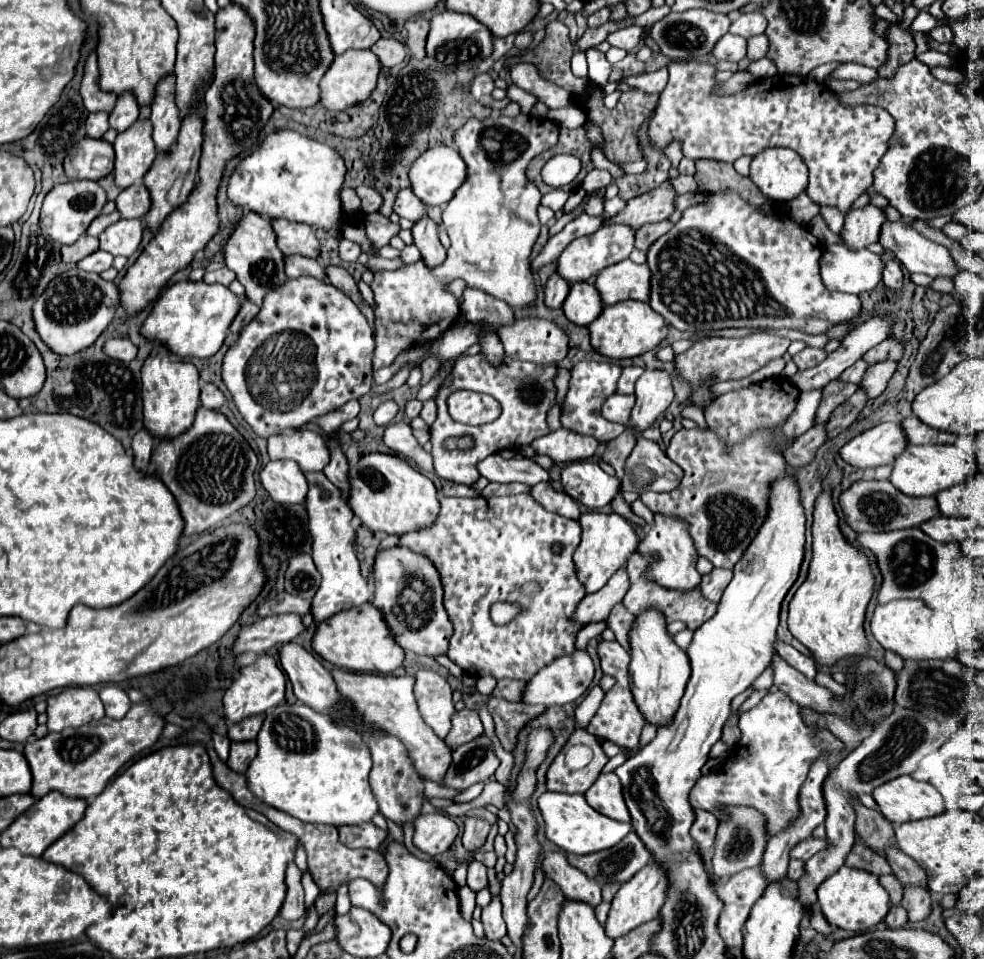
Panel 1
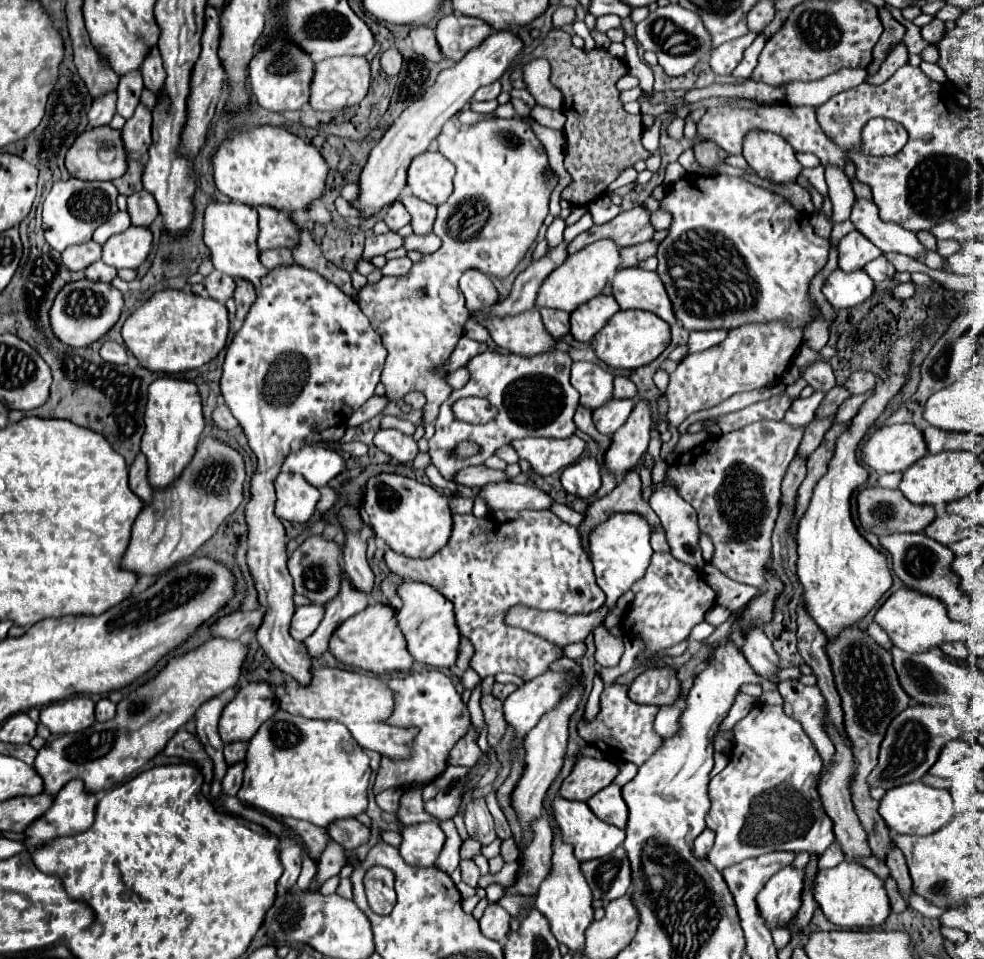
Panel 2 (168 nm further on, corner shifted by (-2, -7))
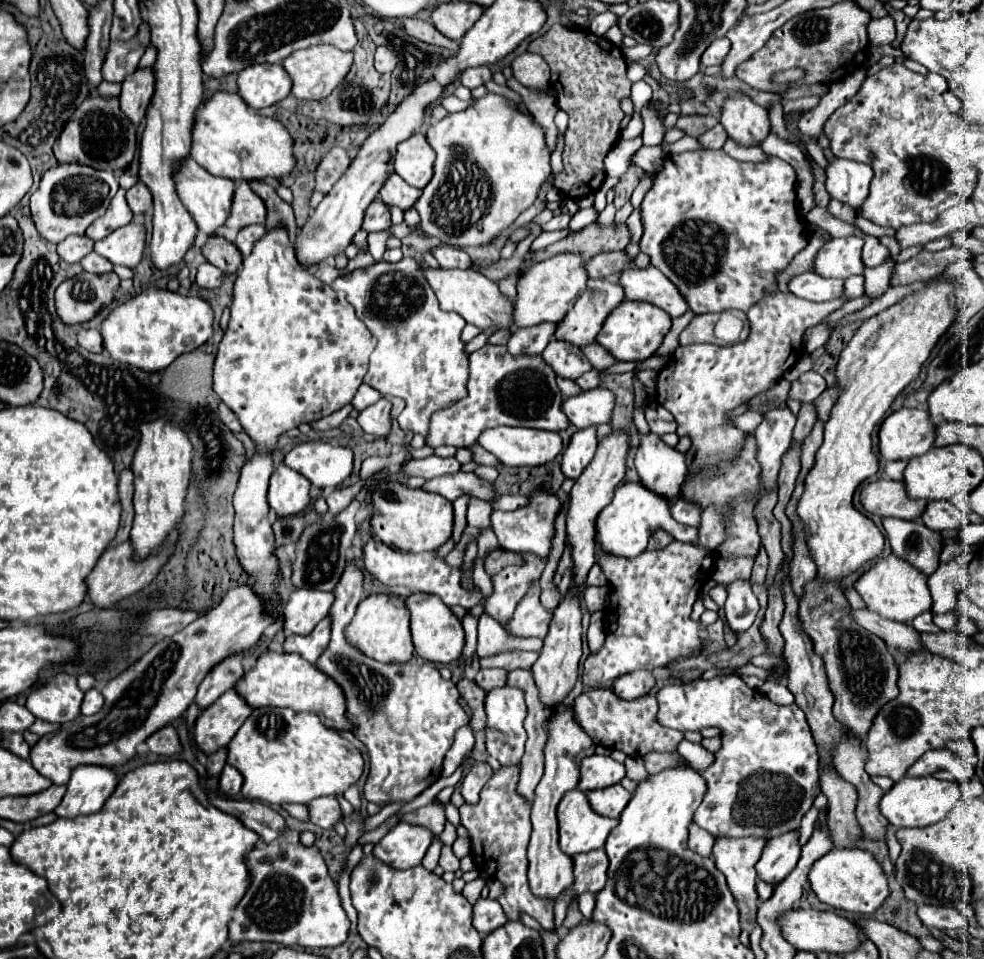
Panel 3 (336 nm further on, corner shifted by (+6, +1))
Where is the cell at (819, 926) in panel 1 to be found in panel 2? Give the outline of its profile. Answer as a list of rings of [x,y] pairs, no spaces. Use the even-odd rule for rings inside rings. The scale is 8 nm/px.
[[[837,841],[833,842],[831,846],[821,855],[818,861],[818,869],[827,869],[837,866],[840,862],[846,860],[840,845]]]

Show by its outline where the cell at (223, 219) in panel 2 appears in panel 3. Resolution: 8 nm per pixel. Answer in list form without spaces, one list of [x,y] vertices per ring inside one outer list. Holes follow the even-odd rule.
[[[186,158],[184,164],[180,166],[180,172],[176,174],[176,190],[178,190],[182,204],[188,208],[188,212],[196,220],[196,226],[200,232],[204,232],[206,236],[222,234],[220,230],[226,226],[228,212],[232,210],[232,192],[236,190],[236,184],[232,180],[212,176],[210,172],[200,168],[196,160]]]

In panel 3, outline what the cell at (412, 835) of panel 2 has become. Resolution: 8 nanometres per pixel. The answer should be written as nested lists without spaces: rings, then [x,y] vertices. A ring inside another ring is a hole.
[[[398,822],[374,846],[374,856],[398,870],[406,870],[422,862],[432,838],[434,834],[428,832],[424,826]]]

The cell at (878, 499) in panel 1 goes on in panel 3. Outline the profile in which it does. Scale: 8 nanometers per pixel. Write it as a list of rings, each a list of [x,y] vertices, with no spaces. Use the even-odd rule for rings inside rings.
[[[892,480],[870,482],[866,488],[862,488],[860,502],[868,514],[876,514],[880,518],[892,516],[892,518],[902,518],[902,520],[918,520],[926,508],[926,500],[912,500],[904,490],[904,482],[892,482]]]

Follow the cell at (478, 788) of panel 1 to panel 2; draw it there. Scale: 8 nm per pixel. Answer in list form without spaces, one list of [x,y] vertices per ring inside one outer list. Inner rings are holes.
[[[446,820],[444,824],[440,824],[440,828],[446,834],[446,842],[444,842],[444,848],[442,848],[442,852],[440,852],[438,860],[436,860],[436,866],[440,870],[444,870],[446,874],[452,874],[456,870],[458,862],[460,862],[458,850],[462,846],[462,838],[460,838],[460,834],[458,834],[452,820]]]

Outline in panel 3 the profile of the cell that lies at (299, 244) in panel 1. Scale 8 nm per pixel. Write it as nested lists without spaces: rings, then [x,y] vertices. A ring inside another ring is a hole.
[[[236,182],[232,212],[230,212],[228,224],[224,228],[226,236],[232,238],[240,228],[244,228],[248,224],[264,224],[264,220],[266,220],[266,206],[260,200],[260,196],[256,196],[252,192],[250,184]]]

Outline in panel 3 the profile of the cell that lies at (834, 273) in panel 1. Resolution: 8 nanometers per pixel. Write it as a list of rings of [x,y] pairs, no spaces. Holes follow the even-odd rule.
[[[806,272],[806,274],[792,278],[788,288],[794,296],[800,296],[800,298],[812,300],[812,302],[826,302],[826,300],[832,300],[832,298],[838,298],[844,294],[842,280],[824,278],[816,272]]]

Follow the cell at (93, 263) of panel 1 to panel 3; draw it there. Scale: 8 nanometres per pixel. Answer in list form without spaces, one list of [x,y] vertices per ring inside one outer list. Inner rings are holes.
[[[90,252],[88,256],[84,256],[84,260],[80,262],[80,266],[86,270],[86,272],[94,272],[94,274],[106,274],[106,272],[112,272],[112,262],[110,260],[104,260],[100,254],[96,252]]]

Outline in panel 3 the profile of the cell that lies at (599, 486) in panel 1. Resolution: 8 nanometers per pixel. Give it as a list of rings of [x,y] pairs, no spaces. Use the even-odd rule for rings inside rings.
[[[594,426],[578,430],[572,436],[572,440],[570,440],[570,444],[562,456],[562,474],[566,478],[576,480],[584,472],[584,468],[590,464],[590,460],[594,458],[596,444],[598,444],[598,440],[596,440],[596,428]]]

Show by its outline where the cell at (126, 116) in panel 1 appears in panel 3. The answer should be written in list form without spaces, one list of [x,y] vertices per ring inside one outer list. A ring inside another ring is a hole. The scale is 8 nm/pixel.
[[[142,24],[138,38],[130,42],[110,42],[110,48],[102,66],[102,76],[106,82],[122,82],[128,74],[136,72],[138,62],[148,44],[148,36],[150,36],[148,26]]]

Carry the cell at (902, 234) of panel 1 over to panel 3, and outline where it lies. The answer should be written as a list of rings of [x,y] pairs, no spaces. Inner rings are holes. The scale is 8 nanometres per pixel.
[[[836,158],[826,170],[826,190],[832,198],[848,204],[856,214],[868,198],[868,186],[873,178],[872,168],[854,160]]]

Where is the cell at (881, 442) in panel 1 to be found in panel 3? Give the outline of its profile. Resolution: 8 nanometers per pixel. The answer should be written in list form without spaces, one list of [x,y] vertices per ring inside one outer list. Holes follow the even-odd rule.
[[[900,408],[892,412],[878,432],[878,448],[886,462],[910,460],[932,448],[934,426],[926,410]]]

